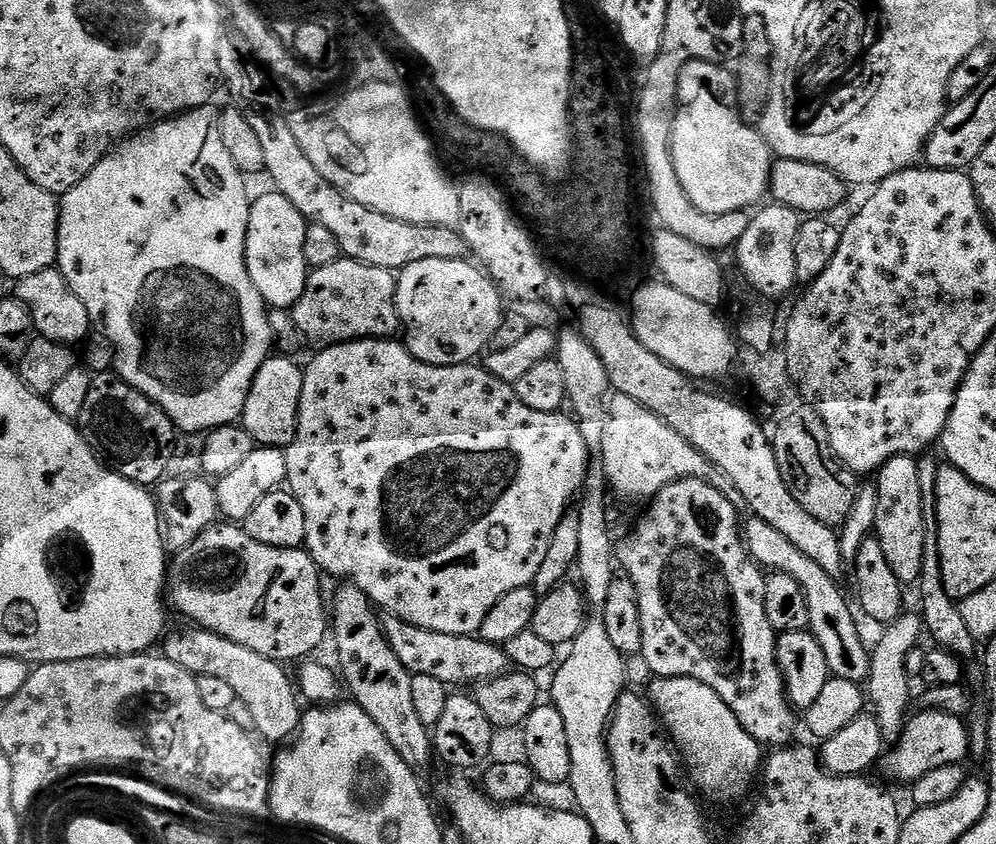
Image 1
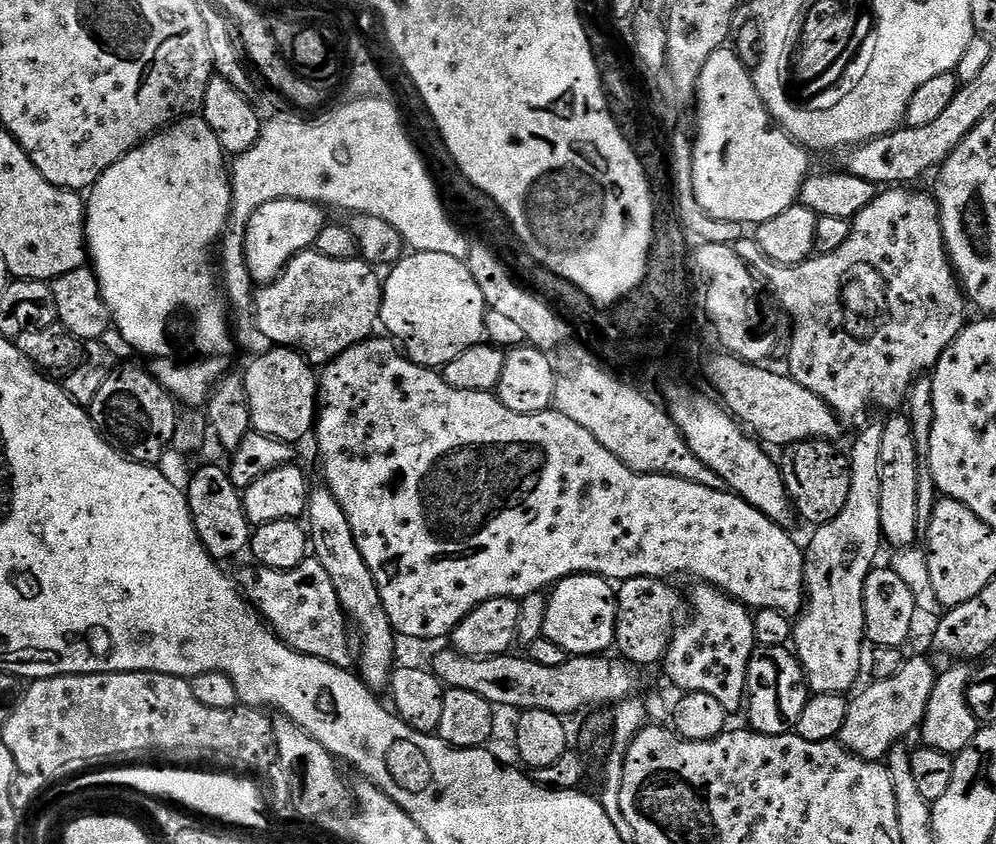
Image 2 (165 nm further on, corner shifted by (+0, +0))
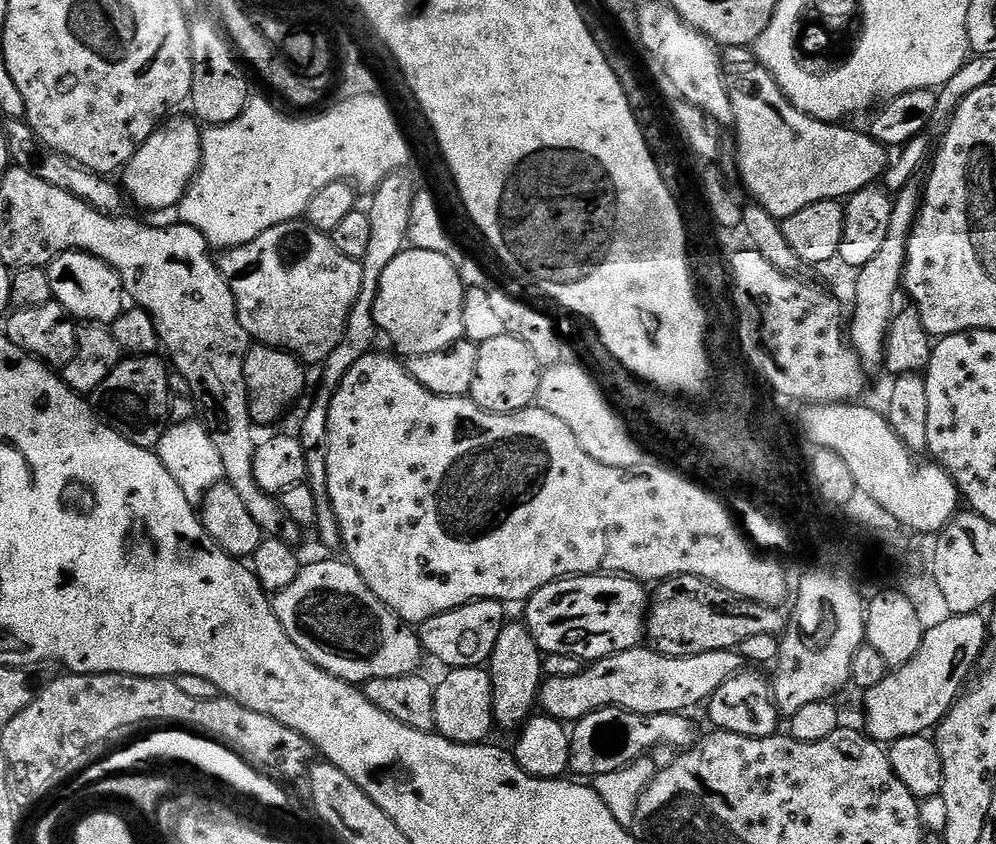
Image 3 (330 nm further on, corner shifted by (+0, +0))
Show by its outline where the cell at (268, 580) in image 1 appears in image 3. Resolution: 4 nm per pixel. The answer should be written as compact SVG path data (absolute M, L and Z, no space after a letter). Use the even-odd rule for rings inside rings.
M320 560L303 565L298 578L286 590L275 593L272 608L294 646L339 680L363 686L378 678L411 676L419 669L419 635L411 627L402 626L350 562Z

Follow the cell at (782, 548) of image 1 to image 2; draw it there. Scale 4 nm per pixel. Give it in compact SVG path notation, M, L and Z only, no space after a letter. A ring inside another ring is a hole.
M383 339L363 340L361 344L356 344L340 356L334 357L329 364L323 365L318 376L318 411L314 425L314 441L316 440L317 446L320 447L320 472L324 475L323 483L332 491L334 498L338 498L338 506L342 506L342 510L346 514L346 518L350 522L350 530L354 530L354 542L358 542L358 550L362 550L362 558L366 558L366 566L370 566L370 574L374 574L374 582L378 582L378 594L382 594L382 606L390 618L392 628L401 637L409 636L412 640L440 640L443 636L444 639L451 637L452 631L458 626L458 622L462 622L462 618L466 618L466 614L470 614L478 605L490 598L532 596L536 592L551 589L568 576L582 576L585 574L602 576L609 582L623 582L630 578L642 578L643 576L649 576L655 580L673 578L672 576L693 576L691 578L693 581L713 584L715 588L724 589L733 600L743 604L749 610L765 608L766 610L781 612L789 618L799 617L800 613L803 612L806 603L806 587L804 584L804 552L801 545L799 548L792 541L794 539L793 533L786 532L774 522L770 522L770 518L766 518L766 514L754 510L754 506L750 506L736 493L727 490L715 492L706 486L686 482L677 476L651 476L645 472L630 470L618 458L614 458L614 454L610 454L610 450L606 450L606 446L602 446L602 442L598 442L598 438L594 438L594 434L590 434L590 430L578 426L578 422L574 422L572 416L567 416L555 410L539 412L538 414L514 414L514 410L506 410L506 406L502 406L502 402L492 392L458 390L454 386L447 384L439 371L423 368L422 365L415 364L413 360L408 359L407 355L391 339Z

